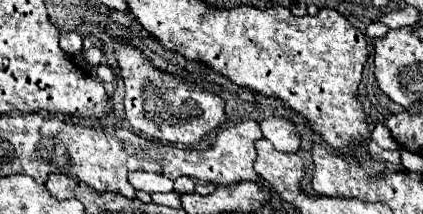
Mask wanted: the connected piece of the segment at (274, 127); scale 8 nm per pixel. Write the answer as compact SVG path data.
M269 117L261 121L263 137L273 143L277 151L291 153L299 149L299 133L293 121L281 119L281 117Z

